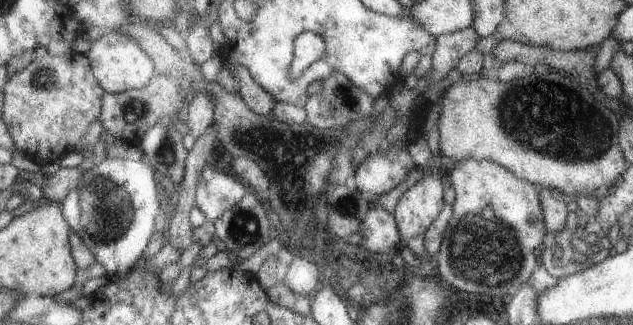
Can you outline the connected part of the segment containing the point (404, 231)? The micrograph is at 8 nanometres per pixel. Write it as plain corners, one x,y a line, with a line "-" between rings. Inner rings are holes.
425,176
398,200
394,215
401,243
408,238
424,236
445,208
445,186
439,176

